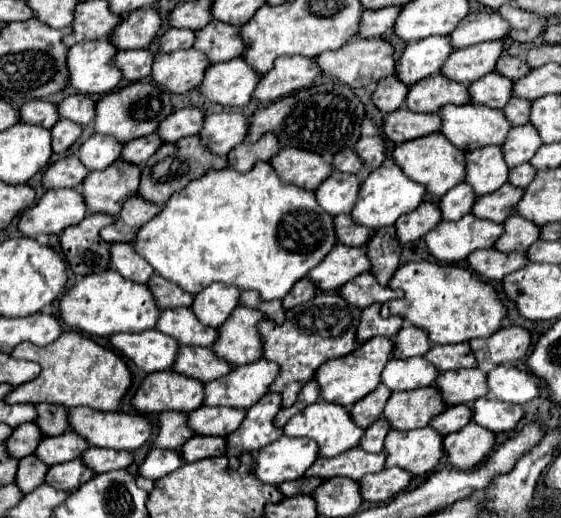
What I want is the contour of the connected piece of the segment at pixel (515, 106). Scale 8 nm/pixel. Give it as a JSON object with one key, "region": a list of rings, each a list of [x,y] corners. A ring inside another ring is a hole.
{"region":[[[510,98],[508,104],[502,108],[506,120],[510,120],[512,126],[518,124],[526,124],[528,122],[528,114],[530,114],[530,102],[522,100],[522,98]]]}

